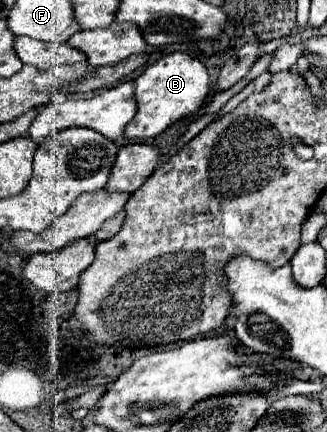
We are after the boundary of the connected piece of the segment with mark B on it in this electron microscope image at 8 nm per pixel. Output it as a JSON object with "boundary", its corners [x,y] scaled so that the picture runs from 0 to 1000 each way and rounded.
{"boundary":[[[520,123],[459,150],[416,188],[416,229],[422,257],[385,294],[385,317],[398,322],[453,322],[489,313],[526,285],[599,262],[642,220],[642,174],[630,150],[569,123]]]}

